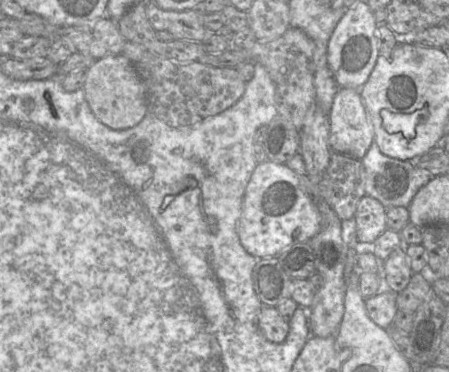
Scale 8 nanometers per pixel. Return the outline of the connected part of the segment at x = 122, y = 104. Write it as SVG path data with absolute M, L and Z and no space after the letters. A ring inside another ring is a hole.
M122 54L95 60L86 70L83 91L94 117L109 129L131 129L148 113L143 81L130 60Z

